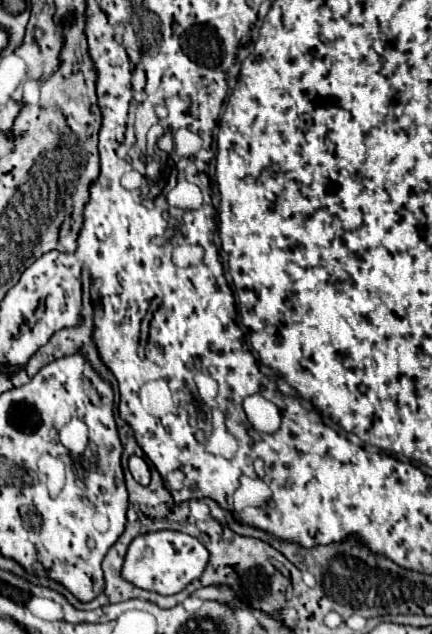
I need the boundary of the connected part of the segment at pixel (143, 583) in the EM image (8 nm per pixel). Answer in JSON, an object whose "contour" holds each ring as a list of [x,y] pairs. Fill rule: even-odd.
{"contour":[[[161,530],[153,534],[141,534],[129,544],[129,554],[125,556],[123,564],[123,578],[145,590],[153,590],[159,594],[175,594],[181,592],[191,580],[201,576],[207,558],[207,548],[197,538],[185,532]]]}

